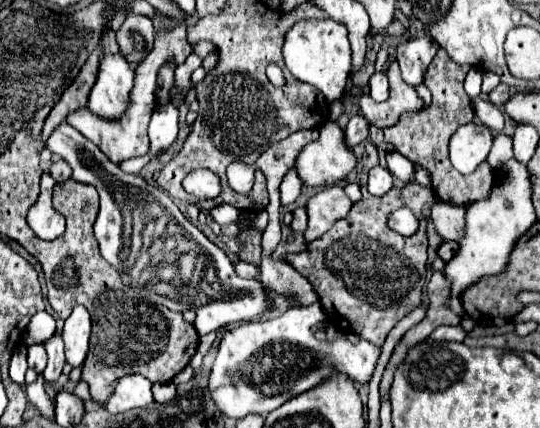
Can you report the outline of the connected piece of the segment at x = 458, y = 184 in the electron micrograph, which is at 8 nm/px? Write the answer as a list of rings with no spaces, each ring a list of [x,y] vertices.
[[[439,48],[437,56],[433,58],[433,62],[425,74],[425,86],[433,94],[431,106],[425,112],[411,112],[409,116],[401,116],[397,124],[383,130],[385,142],[389,146],[393,146],[397,152],[401,152],[411,162],[423,164],[429,170],[435,194],[441,200],[453,202],[459,206],[467,206],[471,202],[483,200],[493,186],[493,168],[487,162],[477,166],[477,170],[469,176],[463,176],[461,172],[457,172],[449,162],[449,150],[447,150],[449,138],[455,134],[455,130],[459,126],[463,126],[475,118],[471,98],[463,90],[463,80],[465,80],[467,72],[469,72],[469,66],[461,66],[461,64],[453,62],[445,54],[445,50]]]

